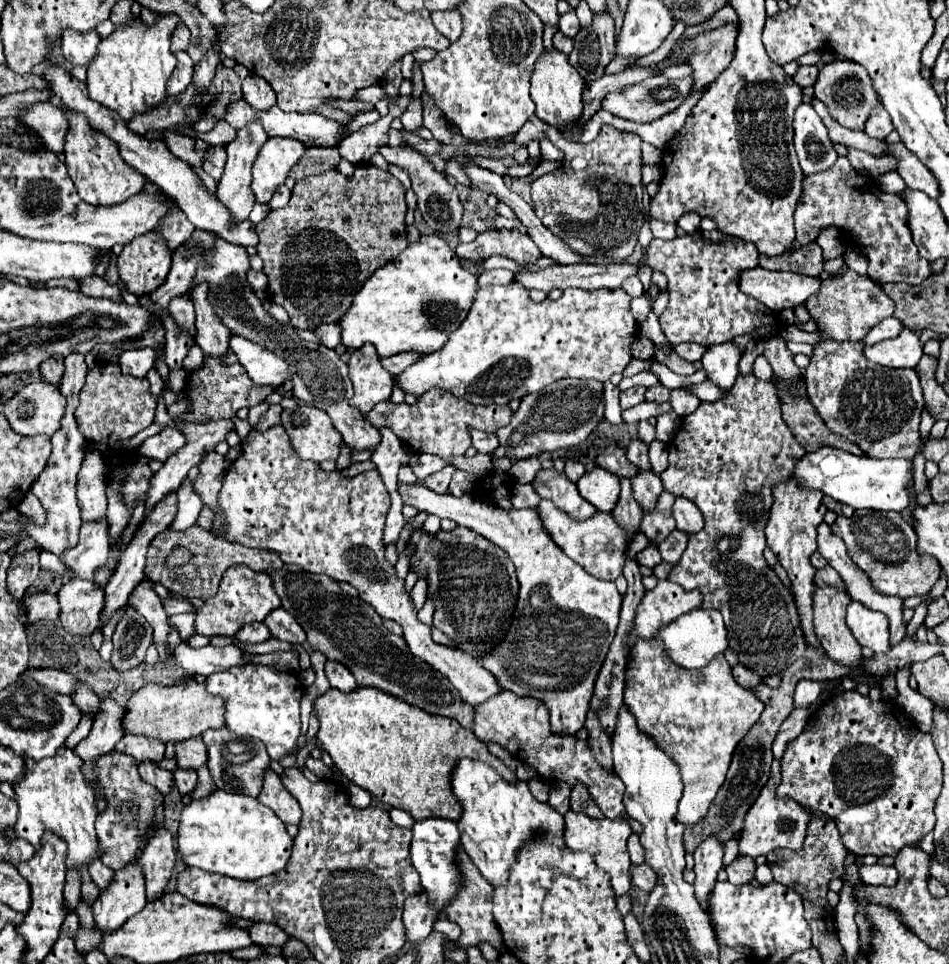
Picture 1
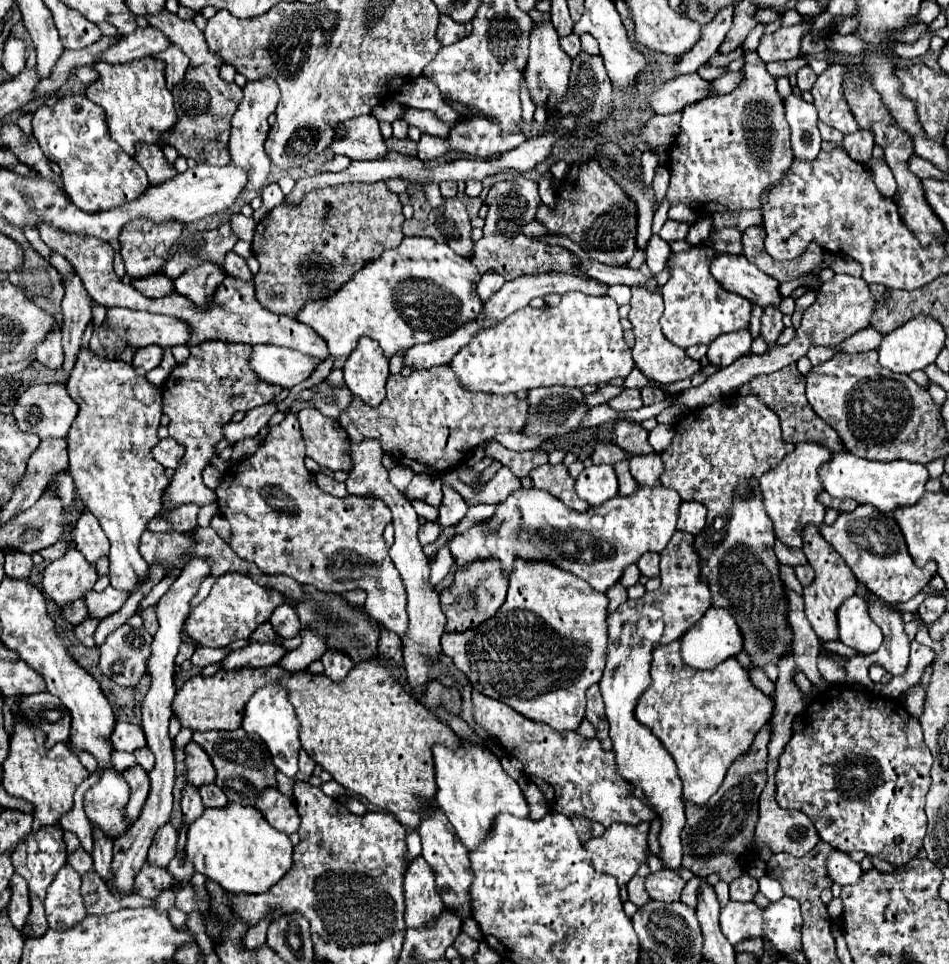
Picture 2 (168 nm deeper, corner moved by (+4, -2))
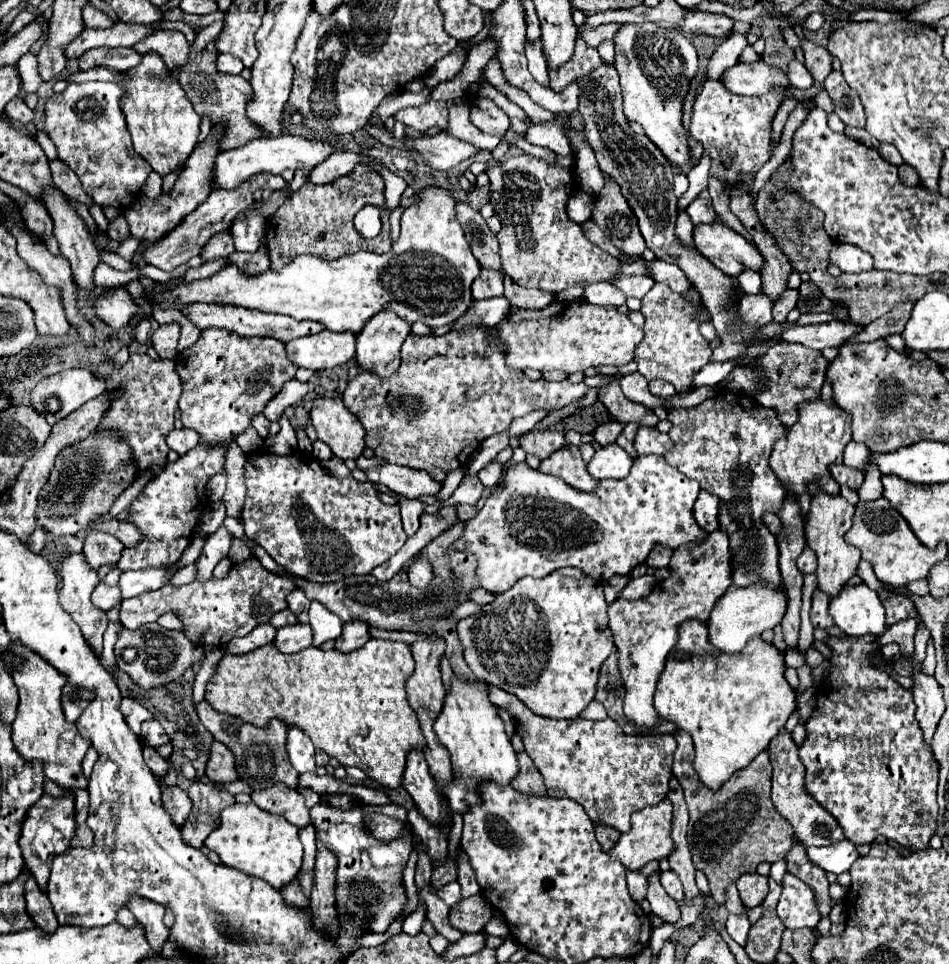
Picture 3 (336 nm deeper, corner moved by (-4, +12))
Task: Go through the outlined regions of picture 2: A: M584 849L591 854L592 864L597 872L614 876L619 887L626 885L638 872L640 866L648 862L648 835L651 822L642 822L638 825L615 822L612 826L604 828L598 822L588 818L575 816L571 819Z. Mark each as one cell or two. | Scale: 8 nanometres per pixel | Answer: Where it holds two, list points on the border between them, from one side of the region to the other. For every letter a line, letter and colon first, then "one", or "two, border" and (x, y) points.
A: two, border (606, 828), (600, 836), (592, 837), (583, 843)

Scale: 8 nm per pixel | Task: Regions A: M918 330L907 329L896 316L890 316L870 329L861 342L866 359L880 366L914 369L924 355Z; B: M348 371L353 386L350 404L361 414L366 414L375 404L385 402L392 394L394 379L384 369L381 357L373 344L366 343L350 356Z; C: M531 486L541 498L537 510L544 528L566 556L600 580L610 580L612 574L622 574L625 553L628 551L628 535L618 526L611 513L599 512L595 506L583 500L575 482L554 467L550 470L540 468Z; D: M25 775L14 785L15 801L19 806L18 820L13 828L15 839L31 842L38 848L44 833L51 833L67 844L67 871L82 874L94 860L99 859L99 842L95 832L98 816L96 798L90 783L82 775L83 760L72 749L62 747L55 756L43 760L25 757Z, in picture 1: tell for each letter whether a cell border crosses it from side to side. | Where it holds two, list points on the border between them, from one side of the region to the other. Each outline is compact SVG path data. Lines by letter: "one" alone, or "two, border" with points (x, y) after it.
A: two, border (907, 329), (904, 329), (894, 337), (881, 339), (875, 343), (865, 345)
B: one
C: two, border (541, 499), (549, 499), (559, 509), (575, 519), (587, 519), (596, 510)
D: one

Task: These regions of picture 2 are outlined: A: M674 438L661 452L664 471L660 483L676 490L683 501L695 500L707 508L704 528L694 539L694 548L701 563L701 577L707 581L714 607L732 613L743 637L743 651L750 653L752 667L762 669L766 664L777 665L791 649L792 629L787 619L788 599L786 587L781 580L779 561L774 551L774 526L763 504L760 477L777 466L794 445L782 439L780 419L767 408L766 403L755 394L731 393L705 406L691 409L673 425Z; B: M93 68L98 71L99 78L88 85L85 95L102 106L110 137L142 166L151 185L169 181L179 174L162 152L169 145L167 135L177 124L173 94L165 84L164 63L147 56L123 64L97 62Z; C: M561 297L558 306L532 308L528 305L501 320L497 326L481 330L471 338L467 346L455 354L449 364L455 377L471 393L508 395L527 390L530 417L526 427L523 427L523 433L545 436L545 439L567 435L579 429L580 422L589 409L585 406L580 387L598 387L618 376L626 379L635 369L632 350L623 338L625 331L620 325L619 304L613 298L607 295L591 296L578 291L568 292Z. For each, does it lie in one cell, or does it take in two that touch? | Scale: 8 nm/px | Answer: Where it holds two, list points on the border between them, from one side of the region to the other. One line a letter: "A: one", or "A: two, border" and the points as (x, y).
A: one
B: two, border (161, 149), (154, 143), (142, 143), (136, 148), (133, 157)
C: two, border (578, 389), (566, 385), (550, 385), (534, 387), (528, 391)

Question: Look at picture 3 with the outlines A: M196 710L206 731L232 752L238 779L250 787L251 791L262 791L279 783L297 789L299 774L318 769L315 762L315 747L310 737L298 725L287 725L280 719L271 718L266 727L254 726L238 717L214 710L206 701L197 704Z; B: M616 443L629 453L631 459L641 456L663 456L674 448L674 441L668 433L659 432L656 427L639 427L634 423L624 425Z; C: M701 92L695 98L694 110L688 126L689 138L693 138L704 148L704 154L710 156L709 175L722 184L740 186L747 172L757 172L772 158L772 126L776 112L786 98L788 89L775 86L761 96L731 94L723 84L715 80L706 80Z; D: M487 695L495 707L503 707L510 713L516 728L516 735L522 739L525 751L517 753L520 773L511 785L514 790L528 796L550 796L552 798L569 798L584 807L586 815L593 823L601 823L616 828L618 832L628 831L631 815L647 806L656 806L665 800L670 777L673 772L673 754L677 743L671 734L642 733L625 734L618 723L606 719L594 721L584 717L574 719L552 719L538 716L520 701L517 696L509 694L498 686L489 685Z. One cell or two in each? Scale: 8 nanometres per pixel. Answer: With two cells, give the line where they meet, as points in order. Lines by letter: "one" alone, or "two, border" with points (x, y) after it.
A: two, border (287, 725), (285, 749), (289, 763), (299, 773)
B: two, border (639, 427), (633, 437), (633, 446), (639, 456)
C: one
D: two, border (525, 751), (542, 776), (547, 795)

